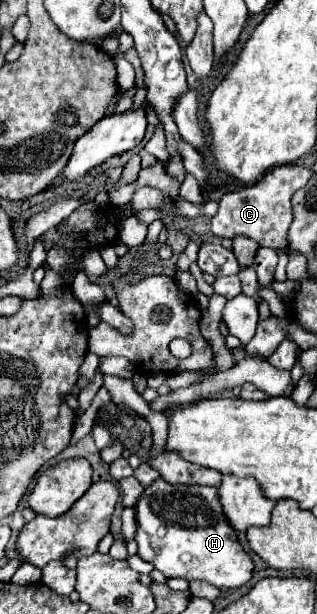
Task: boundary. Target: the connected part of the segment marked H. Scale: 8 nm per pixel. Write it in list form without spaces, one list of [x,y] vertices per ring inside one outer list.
[[[161,477],[153,481],[135,505],[139,557],[149,561],[165,577],[199,579],[217,589],[237,589],[251,579],[253,561],[241,549],[233,527],[223,515],[217,487],[171,485]]]

